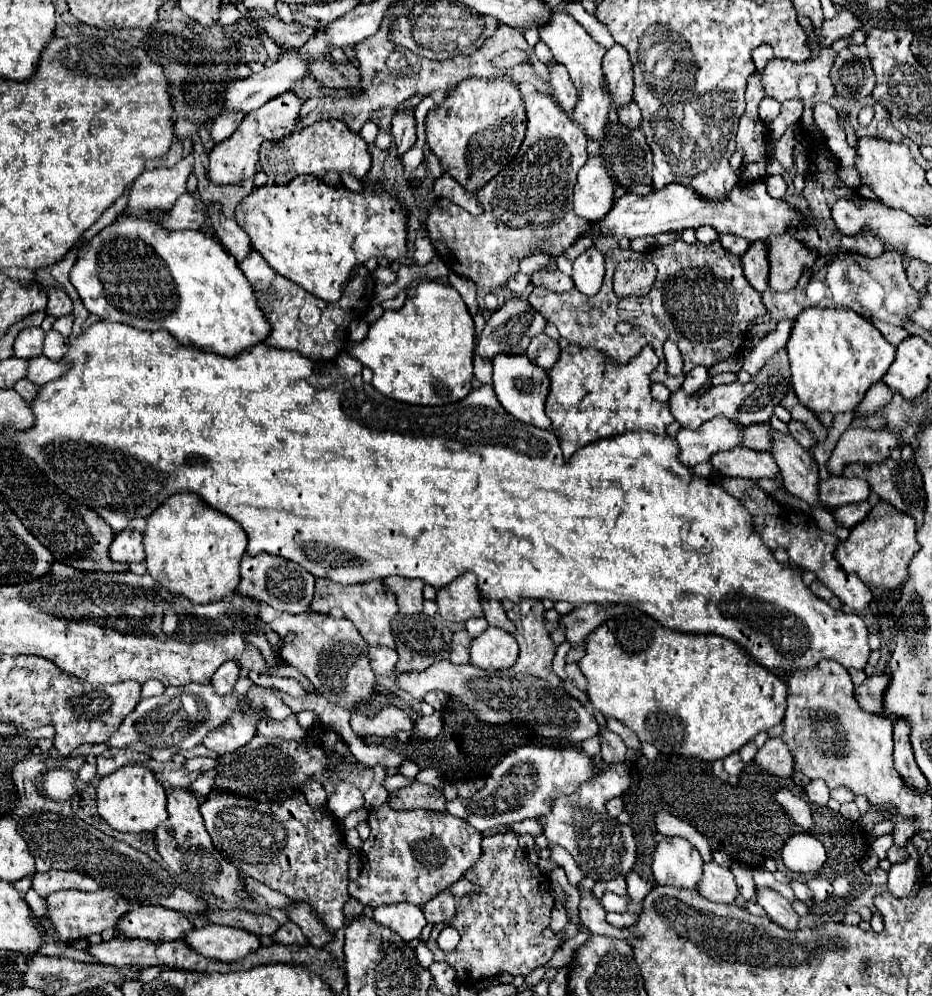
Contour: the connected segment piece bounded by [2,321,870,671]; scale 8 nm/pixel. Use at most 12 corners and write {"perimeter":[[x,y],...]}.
{"perimeter":[[92,323],[2,427],[124,531],[630,603],[768,669],[862,617],[626,431]]}

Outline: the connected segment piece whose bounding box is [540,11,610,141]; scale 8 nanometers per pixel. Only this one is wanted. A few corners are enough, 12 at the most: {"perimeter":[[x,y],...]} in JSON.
{"perimeter":[[564,11],[540,37],[578,91],[574,121],[602,141],[606,49]]}

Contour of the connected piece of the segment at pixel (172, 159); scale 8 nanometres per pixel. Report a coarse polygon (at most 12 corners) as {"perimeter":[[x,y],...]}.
{"perimeter":[[174,139],[160,167],[174,167],[182,159],[182,145]]}

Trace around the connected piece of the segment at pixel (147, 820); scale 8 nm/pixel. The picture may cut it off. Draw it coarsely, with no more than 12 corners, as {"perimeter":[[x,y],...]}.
{"perimeter":[[148,767],[100,779],[98,813],[116,831],[154,831],[166,791]]}

